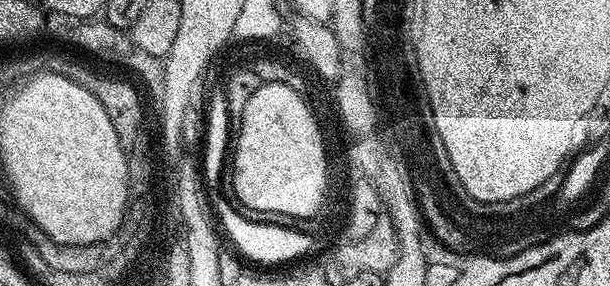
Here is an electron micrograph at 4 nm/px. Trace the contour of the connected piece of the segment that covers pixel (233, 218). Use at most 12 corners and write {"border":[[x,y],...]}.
{"border":[[218,83],[204,112],[202,185],[246,257],[274,267],[308,254],[306,232],[243,219],[221,191],[232,122]]}

